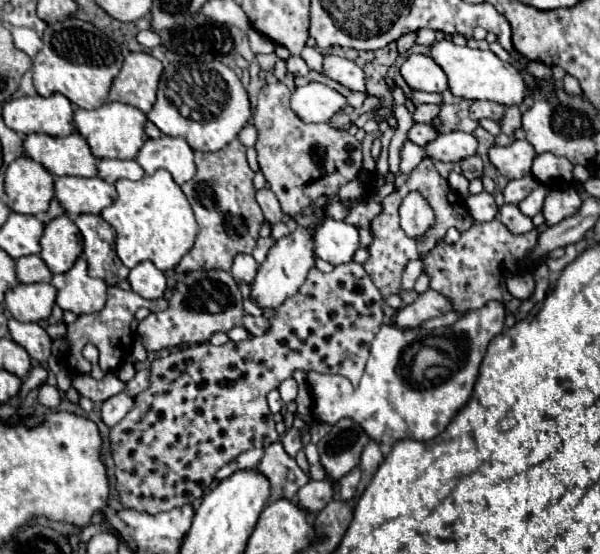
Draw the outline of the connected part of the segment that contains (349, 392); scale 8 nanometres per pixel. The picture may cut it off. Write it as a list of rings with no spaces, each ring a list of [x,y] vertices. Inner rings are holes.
[[[499,301],[485,303],[479,311],[467,311],[451,327],[435,329],[441,335],[441,367],[415,367],[415,355],[423,347],[423,333],[419,329],[399,329],[395,325],[381,325],[371,343],[363,377],[353,385],[341,375],[323,375],[311,371],[307,383],[313,391],[313,419],[335,425],[339,419],[355,419],[367,435],[377,443],[395,445],[401,439],[431,441],[441,435],[455,411],[471,397],[479,365],[485,357],[489,341],[503,331],[505,307]],[[453,347],[453,349],[443,349]]]

